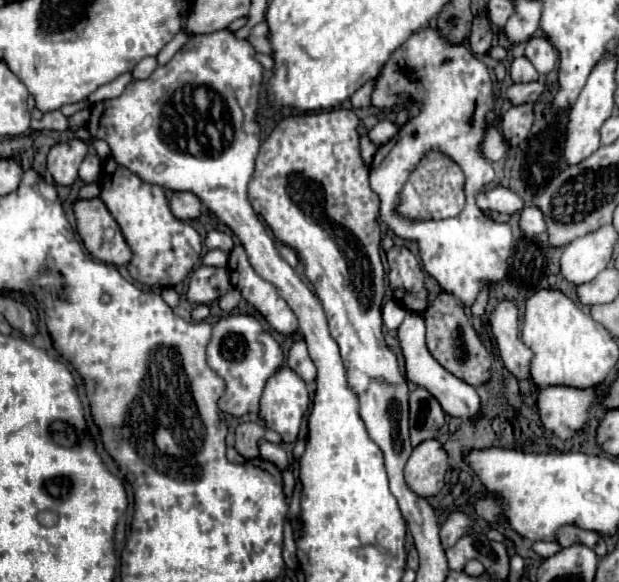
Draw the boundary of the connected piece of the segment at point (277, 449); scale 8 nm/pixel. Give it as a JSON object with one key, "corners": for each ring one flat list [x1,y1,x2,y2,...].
{"corners":[[265,438,259,440,259,456,261,456,263,460,273,462,279,470,283,470,283,468,289,464,285,450,283,450,279,444,271,444,271,442,265,440]]}

